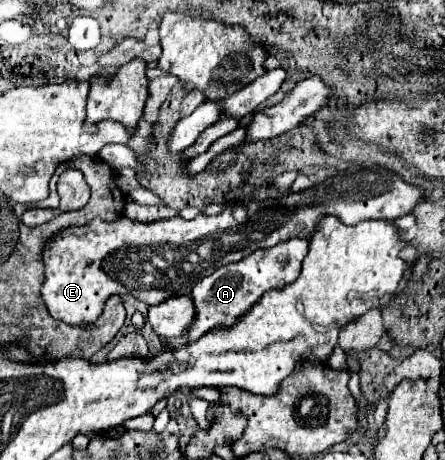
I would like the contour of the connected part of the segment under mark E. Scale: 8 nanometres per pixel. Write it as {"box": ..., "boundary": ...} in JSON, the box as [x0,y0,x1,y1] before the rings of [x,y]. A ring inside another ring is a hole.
{"box":[41,162,424,326],"boundary":[[[364,162],[364,164],[352,164],[348,166],[348,172],[340,172],[332,178],[328,178],[322,184],[316,184],[314,188],[288,194],[284,198],[264,202],[232,202],[222,214],[218,216],[196,216],[194,220],[184,218],[168,218],[168,220],[154,220],[154,222],[138,222],[130,220],[128,216],[120,216],[116,222],[104,222],[100,218],[94,218],[90,224],[84,226],[68,226],[62,228],[58,234],[54,234],[42,250],[44,258],[44,284],[41,288],[41,297],[50,315],[56,320],[80,326],[80,324],[92,324],[100,318],[104,302],[114,294],[132,294],[138,300],[146,304],[160,304],[170,296],[182,296],[190,294],[192,286],[212,270],[238,262],[240,258],[252,254],[258,248],[270,248],[282,240],[290,238],[308,238],[314,234],[318,220],[324,214],[338,216],[344,224],[358,224],[362,220],[396,220],[400,216],[406,216],[414,210],[418,202],[422,202],[424,190],[420,186],[412,186],[404,182],[402,176],[396,172]]]}

